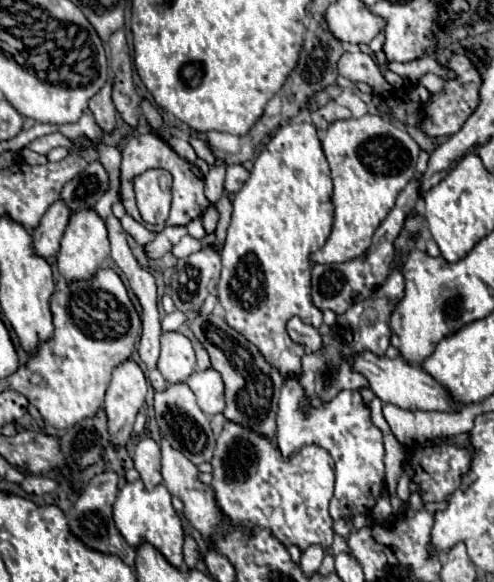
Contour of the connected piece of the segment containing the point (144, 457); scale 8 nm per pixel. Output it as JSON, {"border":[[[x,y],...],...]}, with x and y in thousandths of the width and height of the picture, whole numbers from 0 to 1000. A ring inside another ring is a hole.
{"border":[[[294,751],[277,761],[269,792],[273,792],[273,806],[281,809],[285,826],[294,830],[298,840],[310,840],[314,833],[330,830],[330,820],[326,820],[326,775],[322,775],[322,765],[306,751]]]}

